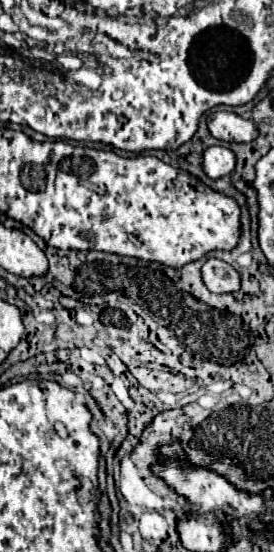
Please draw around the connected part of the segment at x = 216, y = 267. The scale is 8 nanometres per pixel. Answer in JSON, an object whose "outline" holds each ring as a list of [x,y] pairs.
{"outline":[[[209,258],[203,268],[203,282],[205,286],[211,290],[211,292],[217,292],[217,294],[229,294],[229,292],[237,292],[241,282],[239,282],[239,272],[223,262],[223,260],[217,260],[217,258]]]}

